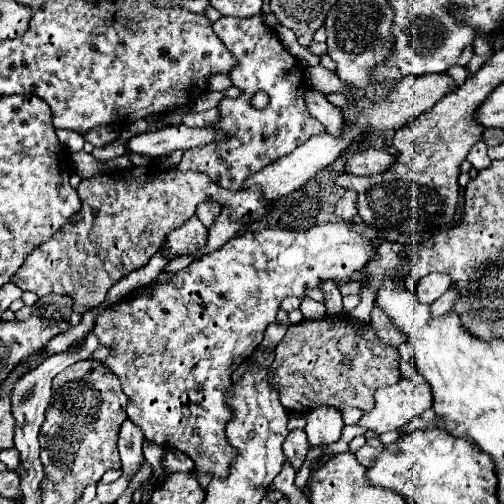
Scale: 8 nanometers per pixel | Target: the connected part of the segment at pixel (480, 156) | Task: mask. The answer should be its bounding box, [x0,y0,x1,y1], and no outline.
[467,142,491,170]

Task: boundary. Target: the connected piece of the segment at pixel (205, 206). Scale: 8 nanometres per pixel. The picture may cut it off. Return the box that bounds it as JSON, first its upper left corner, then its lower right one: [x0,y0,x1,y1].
[197,200,221,226]

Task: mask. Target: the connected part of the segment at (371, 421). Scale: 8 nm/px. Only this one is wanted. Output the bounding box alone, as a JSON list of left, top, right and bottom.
[359,364,433,434]

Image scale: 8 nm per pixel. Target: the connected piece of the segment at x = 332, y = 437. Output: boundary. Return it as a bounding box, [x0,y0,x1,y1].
[303,408,345,448]

